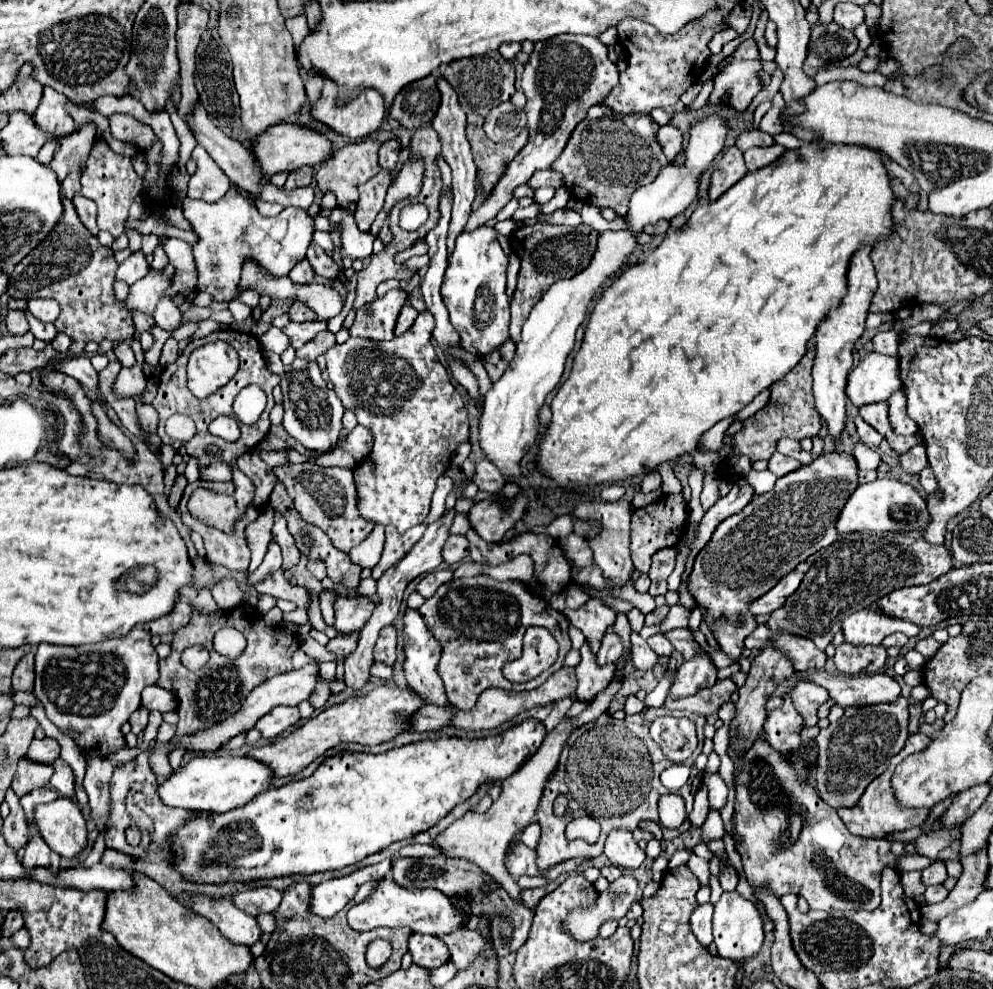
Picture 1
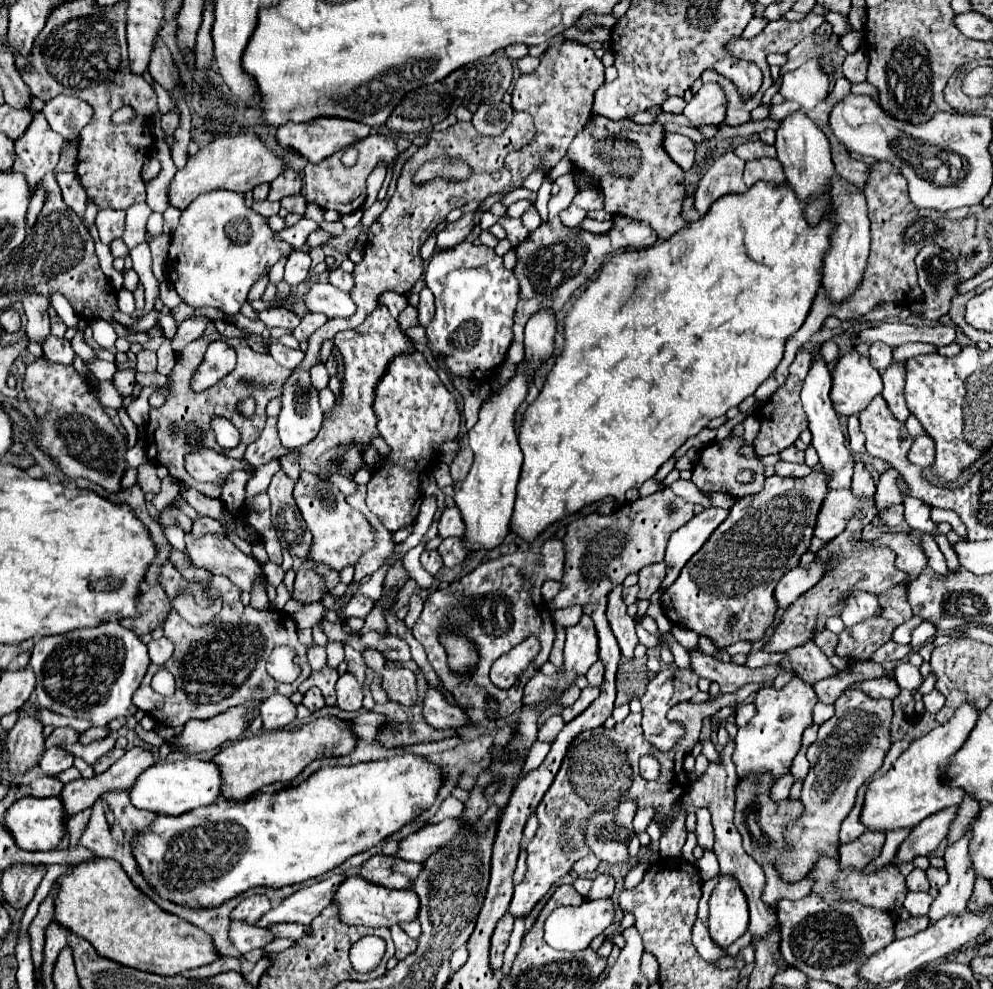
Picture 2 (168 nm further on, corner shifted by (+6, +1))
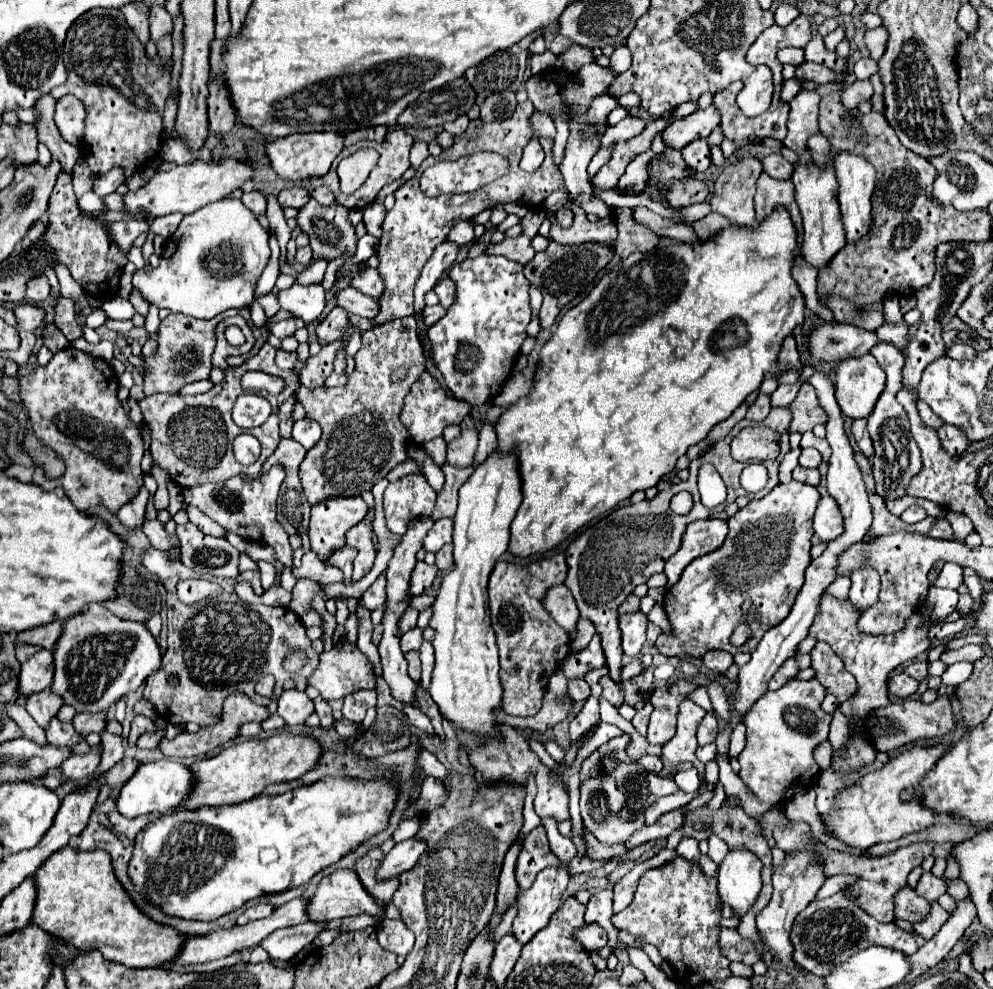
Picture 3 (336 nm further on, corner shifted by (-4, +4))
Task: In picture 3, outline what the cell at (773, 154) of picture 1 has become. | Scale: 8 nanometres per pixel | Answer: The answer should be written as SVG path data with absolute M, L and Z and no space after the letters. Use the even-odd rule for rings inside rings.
M761 172L759 180L757 180L757 194L755 194L755 212L757 212L757 220L763 220L777 204L783 204L797 230L799 230L799 240L801 240L801 212L797 208L795 202L795 186L791 180L773 180L769 174Z

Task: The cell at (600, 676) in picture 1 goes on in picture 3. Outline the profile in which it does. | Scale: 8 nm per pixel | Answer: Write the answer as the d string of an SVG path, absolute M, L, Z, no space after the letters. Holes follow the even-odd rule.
M589 696L585 706L579 710L579 714L569 724L571 740L581 740L581 736L585 736L583 732L589 732L589 728L597 724L599 724L599 698Z

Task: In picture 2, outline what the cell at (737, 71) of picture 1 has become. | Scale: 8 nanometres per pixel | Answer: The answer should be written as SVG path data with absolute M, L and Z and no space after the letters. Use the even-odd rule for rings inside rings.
M707 83L699 93L687 103L683 115L689 119L691 127L701 125L721 125L725 121L725 95L717 83Z

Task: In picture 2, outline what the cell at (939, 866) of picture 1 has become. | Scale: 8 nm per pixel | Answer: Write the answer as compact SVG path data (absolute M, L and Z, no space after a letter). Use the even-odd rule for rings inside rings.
M913 869L911 875L907 875L907 889L909 891L929 891L929 879L925 871Z

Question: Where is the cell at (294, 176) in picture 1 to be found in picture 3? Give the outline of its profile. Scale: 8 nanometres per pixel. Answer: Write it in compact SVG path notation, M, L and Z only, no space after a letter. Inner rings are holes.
M293 184L293 186L289 186L277 194L277 200L281 206L293 206L293 208L305 206L309 198L311 198L309 190L301 184Z

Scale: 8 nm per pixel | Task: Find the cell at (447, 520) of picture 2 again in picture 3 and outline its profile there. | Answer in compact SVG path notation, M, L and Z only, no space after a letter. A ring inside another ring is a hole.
M441 518L435 522L429 536L425 538L423 548L427 552L437 552L443 544L449 544L449 542L453 542L453 518Z

